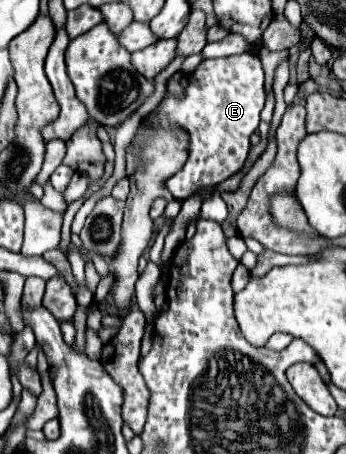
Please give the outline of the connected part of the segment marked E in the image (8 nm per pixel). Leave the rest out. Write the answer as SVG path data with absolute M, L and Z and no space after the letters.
M253 53L203 61L191 75L183 95L165 95L159 107L145 119L149 127L185 131L189 135L189 157L179 173L165 181L175 199L183 201L199 187L219 185L237 173L251 149L249 137L259 127L259 113L265 105L263 69Z

